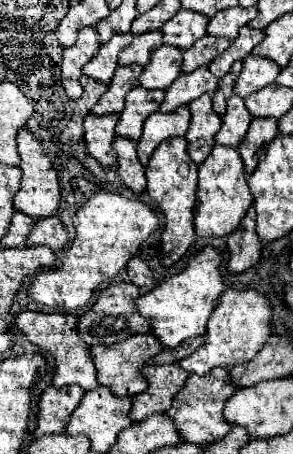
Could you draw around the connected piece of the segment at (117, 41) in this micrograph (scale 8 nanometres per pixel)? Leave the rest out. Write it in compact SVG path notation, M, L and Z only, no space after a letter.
M113 35L105 45L101 45L101 49L97 51L97 55L83 67L83 73L101 81L101 83L109 83L115 67L117 67L117 55L133 41L133 35Z

